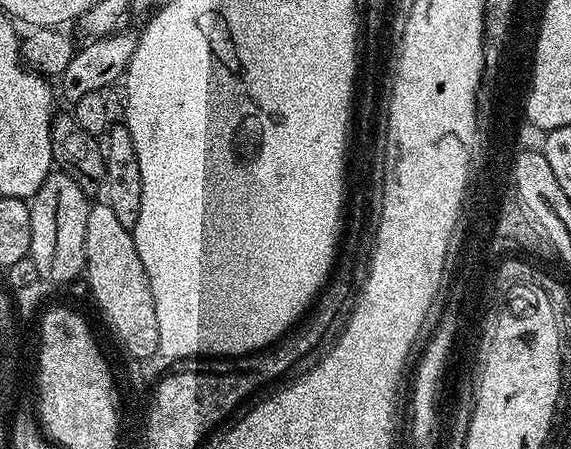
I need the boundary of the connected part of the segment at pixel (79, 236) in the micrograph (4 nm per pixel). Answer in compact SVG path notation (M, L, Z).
M53 173L42 181L38 193L30 200L30 258L38 269L40 279L53 285L68 283L71 279L81 278L84 271L84 242L86 241L86 217L90 206L89 192L78 185L76 179L63 173Z

